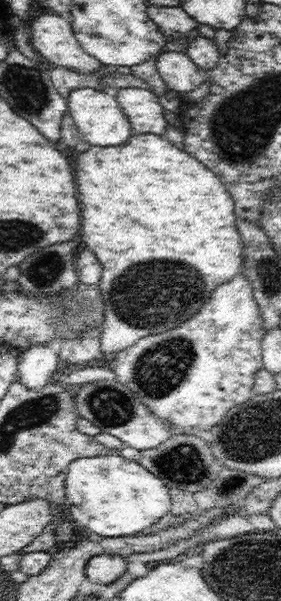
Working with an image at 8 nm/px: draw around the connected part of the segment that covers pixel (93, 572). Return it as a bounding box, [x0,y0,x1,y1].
[85,554,127,584]

